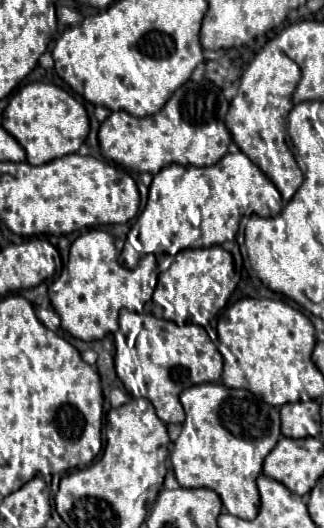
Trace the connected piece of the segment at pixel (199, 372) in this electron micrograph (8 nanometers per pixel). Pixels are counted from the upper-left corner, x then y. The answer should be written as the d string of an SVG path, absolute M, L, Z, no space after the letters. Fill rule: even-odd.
M122 309L114 342L115 371L124 388L135 398L151 400L157 416L167 424L181 424L185 420L185 412L179 402L183 388L193 386L193 382L219 382L223 372L223 356L207 336L205 328L197 324L178 326L151 314Z

